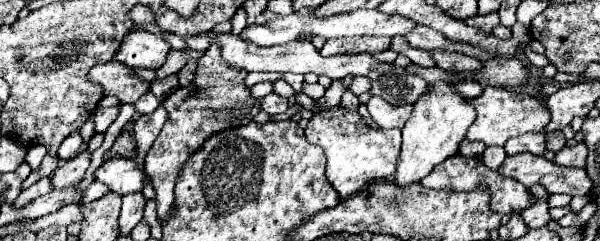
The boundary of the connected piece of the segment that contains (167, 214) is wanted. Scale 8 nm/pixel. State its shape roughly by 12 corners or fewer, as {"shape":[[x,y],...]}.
{"shape":[[212,44],[144,158],[158,222],[176,212],[188,158],[246,126],[260,100]]}

